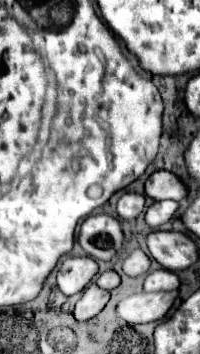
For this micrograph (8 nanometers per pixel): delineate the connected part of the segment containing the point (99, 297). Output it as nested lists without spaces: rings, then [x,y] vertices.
[[[90,284],[82,292],[82,298],[76,302],[74,318],[78,322],[86,322],[86,320],[98,316],[102,312],[102,308],[108,304],[108,300],[110,300],[110,292],[108,290],[102,290],[96,284]]]

